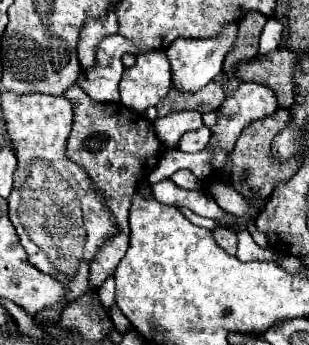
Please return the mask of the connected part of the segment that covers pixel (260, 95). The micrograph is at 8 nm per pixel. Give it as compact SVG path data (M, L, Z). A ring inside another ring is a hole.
M242 82L218 110L220 118L212 128L212 134L220 134L220 138L224 138L224 146L228 146L228 150L234 150L236 138L244 126L262 120L268 114L274 114L278 108L274 94L266 86Z

